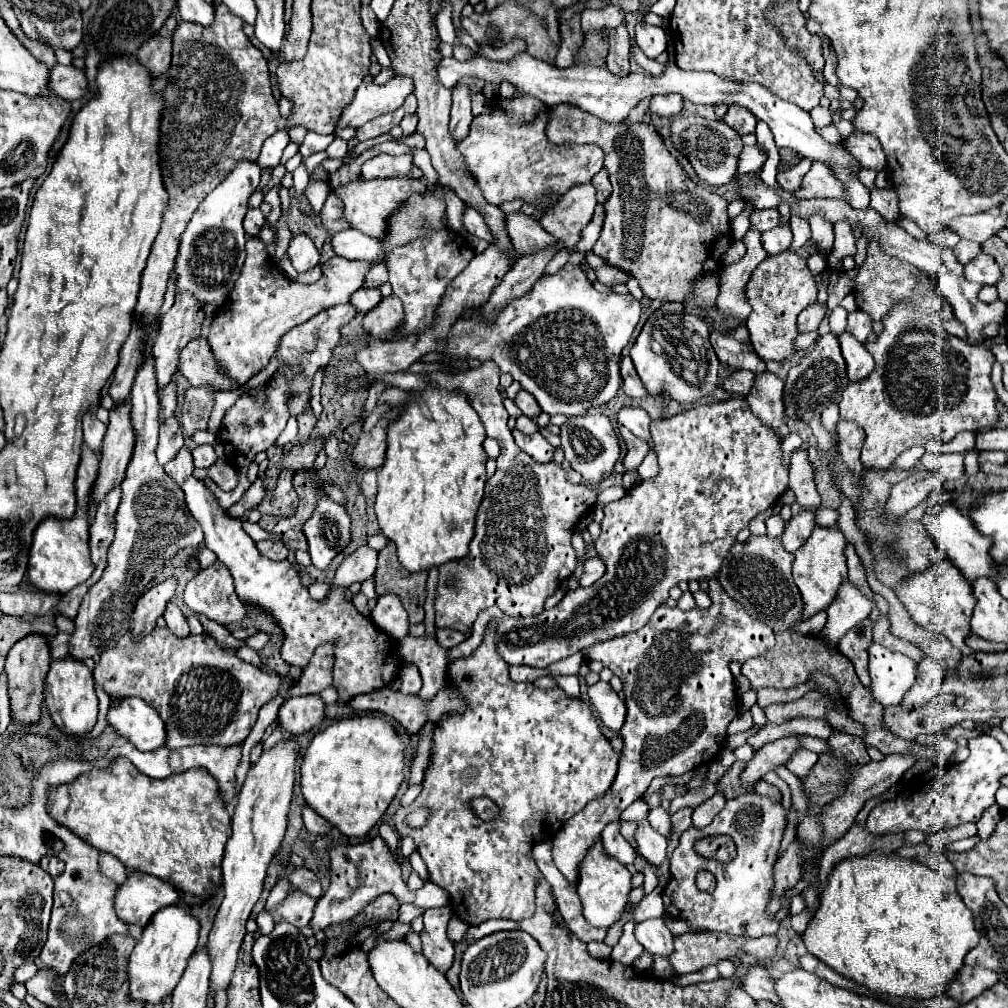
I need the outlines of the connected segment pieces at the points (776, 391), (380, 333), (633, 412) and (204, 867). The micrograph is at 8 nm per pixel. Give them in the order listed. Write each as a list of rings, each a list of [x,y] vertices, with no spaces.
[[[766,372],[756,376],[756,382],[752,386],[752,392],[748,394],[748,404],[752,414],[764,422],[778,438],[790,436],[790,428],[784,422],[784,402],[782,402],[782,380],[778,376]]]
[[[388,296],[364,316],[364,330],[376,338],[388,340],[392,330],[400,330],[400,322],[404,322],[402,302],[396,296]]]
[[[630,406],[630,410],[624,410],[624,422],[622,422],[632,434],[644,438],[648,444],[652,442],[650,438],[650,416],[646,414],[646,410]]]
[[[114,760],[108,770],[96,770],[76,778],[72,784],[58,786],[50,792],[50,814],[56,822],[68,826],[84,842],[92,844],[98,852],[114,854],[128,870],[136,870],[118,888],[116,914],[126,924],[146,926],[152,916],[166,906],[178,904],[180,894],[188,904],[204,904],[222,884],[222,854],[230,836],[230,816],[226,812],[224,798],[218,794],[218,782],[208,770],[192,768],[182,774],[174,774],[162,780],[148,778],[136,770],[128,760]]]

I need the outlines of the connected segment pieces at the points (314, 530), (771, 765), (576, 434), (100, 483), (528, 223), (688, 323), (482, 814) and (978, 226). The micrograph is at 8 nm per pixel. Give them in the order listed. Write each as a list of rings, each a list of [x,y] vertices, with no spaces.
[[[322,496],[312,516],[304,522],[304,536],[308,540],[312,564],[324,570],[342,546],[348,546],[350,542],[350,516],[344,506]]]
[[[794,736],[764,744],[760,750],[756,750],[756,756],[748,762],[748,768],[742,772],[742,780],[746,784],[754,784],[754,782],[762,780],[764,774],[772,772],[776,766],[786,764],[798,748],[800,748],[800,742]]]
[[[590,414],[590,416],[572,416],[562,426],[562,450],[564,462],[568,462],[576,472],[580,472],[582,482],[586,486],[600,486],[614,470],[614,464],[620,456],[620,444],[616,430],[612,428],[608,416],[604,414]]]
[[[128,402],[114,406],[110,410],[108,432],[100,450],[100,470],[98,480],[92,490],[92,502],[100,502],[108,490],[120,486],[124,480],[126,466],[132,458],[132,446],[136,444],[136,434],[132,434],[132,420],[128,418]]]
[[[514,212],[506,216],[506,228],[518,254],[532,254],[532,250],[544,250],[556,244],[556,238],[548,234],[532,216]]]
[[[664,302],[644,324],[634,346],[630,348],[630,358],[634,368],[646,386],[648,394],[668,394],[678,402],[696,402],[698,398],[710,394],[720,382],[720,362],[708,340],[708,326],[698,316],[686,312],[678,302]]]
[[[472,798],[472,810],[482,820],[492,820],[498,816],[498,806],[490,798]]]
[[[982,212],[982,214],[974,214],[974,216],[954,218],[948,224],[948,228],[952,228],[964,240],[972,240],[972,242],[982,244],[984,240],[994,236],[1000,228],[1004,228],[1004,224],[1006,224],[1004,214],[1000,214],[1000,212]]]

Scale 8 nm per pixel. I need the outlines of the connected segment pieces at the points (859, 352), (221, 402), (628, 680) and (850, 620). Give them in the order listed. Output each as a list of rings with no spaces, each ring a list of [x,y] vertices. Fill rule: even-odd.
[[[844,332],[840,336],[840,346],[842,346],[842,356],[846,360],[846,374],[850,382],[860,382],[868,378],[868,374],[874,370],[874,360],[852,334]]]
[[[216,392],[214,394],[214,410],[210,416],[210,432],[218,432],[220,430],[220,422],[224,418],[224,412],[236,402],[236,392]]]
[[[716,578],[710,580],[710,598],[712,606],[708,610],[692,608],[684,612],[666,604],[658,606],[648,624],[638,632],[582,650],[586,660],[600,660],[624,682],[626,720],[620,730],[624,736],[624,758],[620,760],[612,788],[606,796],[590,802],[580,814],[572,816],[554,836],[552,860],[572,888],[576,888],[582,858],[600,838],[604,826],[618,820],[624,808],[642,798],[652,778],[690,772],[710,762],[722,750],[726,728],[738,714],[734,678],[728,664],[732,660],[744,662],[774,646],[774,632],[766,624],[750,618],[722,590]],[[722,618],[730,618],[730,624]]]
[[[844,582],[838,590],[838,598],[828,606],[828,622],[822,628],[822,638],[834,648],[836,642],[856,626],[856,622],[864,620],[874,604],[860,594],[860,590],[852,582]]]

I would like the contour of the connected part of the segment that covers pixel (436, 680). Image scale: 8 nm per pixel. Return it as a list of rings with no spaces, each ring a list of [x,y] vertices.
[[[404,636],[402,640],[396,642],[400,650],[400,658],[404,662],[412,662],[418,666],[424,686],[420,690],[422,700],[430,700],[436,696],[440,688],[446,684],[446,654],[448,650],[442,648],[436,638],[414,638],[414,636]]]

